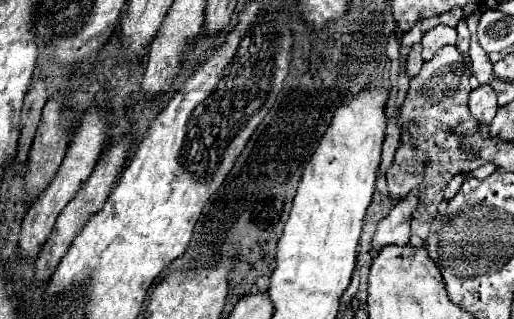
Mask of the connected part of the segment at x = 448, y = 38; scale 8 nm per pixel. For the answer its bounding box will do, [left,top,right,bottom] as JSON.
[423,24,457,60]

